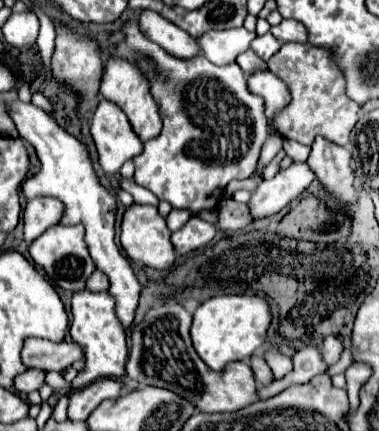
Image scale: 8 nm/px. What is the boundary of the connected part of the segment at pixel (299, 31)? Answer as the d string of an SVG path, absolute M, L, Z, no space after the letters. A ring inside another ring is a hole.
M284 19L280 25L272 27L270 33L272 33L278 41L282 41L282 43L286 43L286 41L306 43L306 39L308 39L308 33L306 33L304 25L300 25L298 21L288 21L288 19Z

